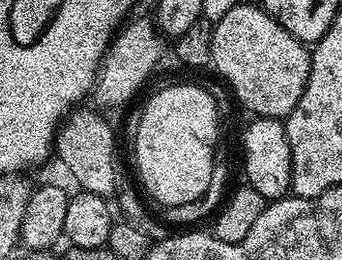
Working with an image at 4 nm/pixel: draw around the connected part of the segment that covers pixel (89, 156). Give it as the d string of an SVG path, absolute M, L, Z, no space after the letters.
M76 107L67 113L59 131L55 134L54 151L57 160L67 167L67 172L79 183L78 187L85 192L98 196L114 197L119 190L119 152L115 149L115 132L105 117L101 116L94 107Z

